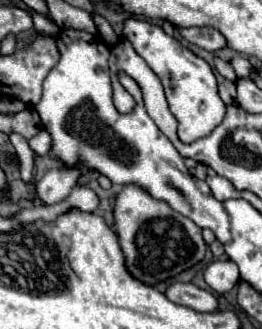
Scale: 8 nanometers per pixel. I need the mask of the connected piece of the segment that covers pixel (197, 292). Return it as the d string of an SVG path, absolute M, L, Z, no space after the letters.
M173 284L167 288L165 294L171 302L193 308L197 312L215 312L217 310L217 298L195 284Z

